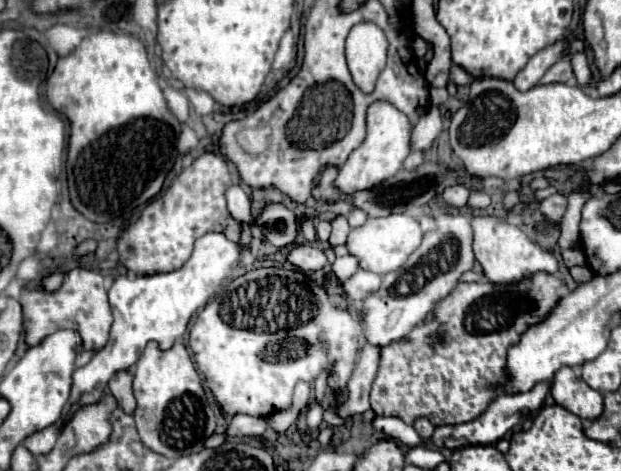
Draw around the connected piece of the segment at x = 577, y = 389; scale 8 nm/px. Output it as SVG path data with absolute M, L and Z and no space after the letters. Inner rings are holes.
M563 366L555 374L551 394L559 406L577 414L583 420L595 420L603 412L601 392L589 388L579 372L571 366Z

